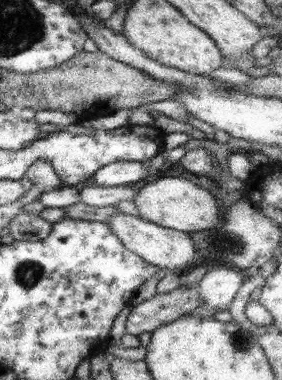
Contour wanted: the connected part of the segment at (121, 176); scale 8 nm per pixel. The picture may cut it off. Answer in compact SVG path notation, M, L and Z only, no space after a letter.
M119 161L109 163L92 174L96 186L132 185L149 175L149 167L142 161Z

